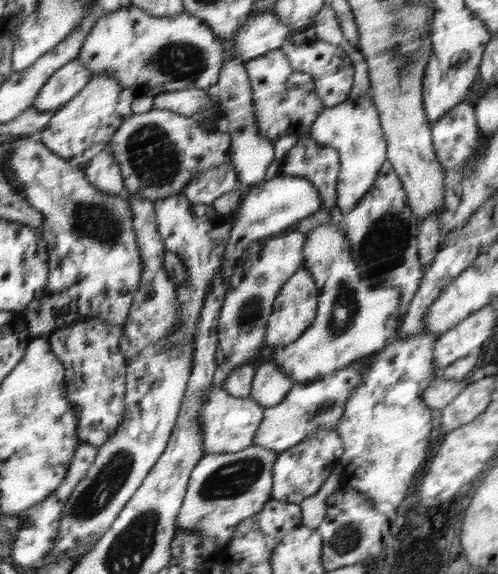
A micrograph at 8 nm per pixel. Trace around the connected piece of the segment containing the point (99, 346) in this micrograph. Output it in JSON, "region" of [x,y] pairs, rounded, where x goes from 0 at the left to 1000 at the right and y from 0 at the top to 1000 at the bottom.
{"region":[[[183,551],[116,571],[96,585],[106,613],[116,615],[114,624],[129,638],[129,671],[157,735],[155,760],[163,770],[195,779],[207,779],[253,730],[249,678],[257,678],[257,660],[237,653],[237,646],[249,646],[249,618],[237,611],[247,580],[245,564],[225,566]]]}

